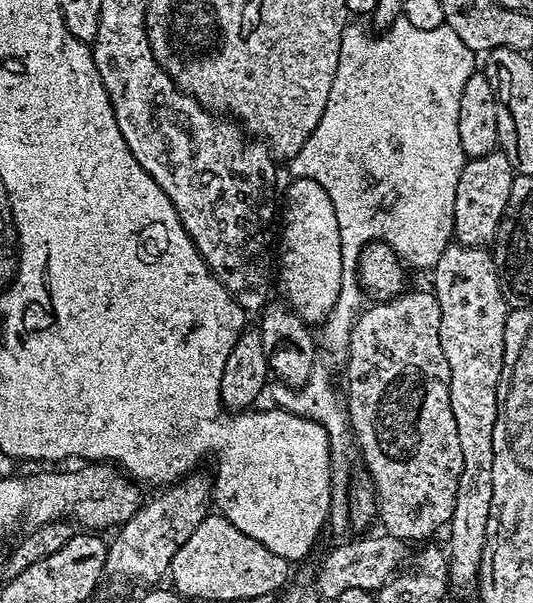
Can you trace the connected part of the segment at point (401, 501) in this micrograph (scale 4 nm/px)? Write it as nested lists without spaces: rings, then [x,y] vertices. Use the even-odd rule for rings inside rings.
[[[403,291],[403,293],[401,293],[401,294],[400,294],[400,295],[399,295],[399,296],[398,296],[398,297],[394,297],[394,298],[392,298],[392,299],[391,299],[391,300],[390,300],[390,301],[380,301],[380,302],[377,302],[377,303],[370,303],[370,304],[367,304],[367,305],[366,305],[366,306],[365,306],[365,308],[363,308],[363,309],[362,309],[362,310],[361,310],[361,312],[359,312],[359,315],[358,315],[358,318],[357,318],[357,319],[356,319],[356,323],[355,323],[355,324],[354,324],[354,326],[353,326],[353,327],[352,327],[352,335],[351,335],[351,336],[350,336],[350,347],[349,347],[349,349],[347,349],[347,350],[346,350],[346,352],[345,352],[345,354],[344,354],[344,362],[345,362],[345,361],[346,361],[346,389],[345,389],[345,385],[344,385],[344,397],[345,397],[345,403],[346,403],[346,412],[347,412],[347,413],[349,413],[349,415],[350,415],[350,427],[351,427],[351,429],[353,429],[353,430],[354,430],[354,435],[355,435],[355,438],[356,438],[356,447],[357,447],[357,450],[358,450],[358,451],[359,451],[359,452],[360,452],[360,457],[361,457],[361,460],[362,460],[362,457],[363,457],[363,459],[364,459],[364,460],[366,460],[366,467],[367,467],[367,469],[368,469],[368,470],[366,470],[366,471],[367,471],[367,472],[368,472],[368,476],[369,476],[369,478],[370,478],[370,480],[371,480],[371,481],[373,481],[373,482],[374,482],[374,492],[375,492],[375,493],[377,493],[377,495],[378,495],[378,516],[377,516],[377,520],[378,520],[378,521],[379,521],[379,522],[380,522],[380,525],[381,525],[381,521],[382,521],[382,525],[383,525],[383,527],[384,527],[384,528],[386,528],[386,529],[383,529],[383,530],[385,530],[385,532],[386,532],[386,533],[387,533],[387,534],[389,534],[389,536],[391,536],[391,537],[399,537],[399,539],[401,539],[401,540],[402,540],[402,541],[404,541],[404,542],[407,542],[407,543],[413,543],[413,541],[422,541],[422,540],[423,540],[423,541],[422,541],[422,542],[425,542],[425,541],[426,541],[426,540],[427,540],[427,539],[430,539],[430,538],[426,538],[426,539],[425,539],[425,537],[430,537],[430,536],[432,536],[432,535],[433,535],[433,533],[434,533],[434,532],[436,532],[436,531],[437,531],[437,529],[438,529],[438,528],[440,528],[440,527],[441,527],[441,525],[442,525],[442,528],[443,528],[443,527],[446,527],[446,526],[449,526],[449,523],[450,523],[450,520],[451,520],[451,519],[452,519],[452,507],[456,507],[456,487],[457,487],[457,486],[458,486],[458,480],[459,480],[459,479],[460,479],[460,467],[461,467],[461,466],[462,466],[462,456],[461,456],[461,455],[460,455],[460,439],[459,439],[459,437],[458,437],[458,436],[456,436],[456,415],[452,415],[452,399],[451,399],[451,398],[450,398],[450,372],[449,372],[449,371],[448,371],[448,359],[444,359],[444,347],[440,347],[440,303],[439,303],[439,302],[438,302],[438,300],[436,300],[436,299],[435,299],[435,297],[434,297],[434,294],[433,294],[433,292],[430,292],[430,291],[426,291],[426,293],[410,293],[410,292],[411,292],[411,291]]]

